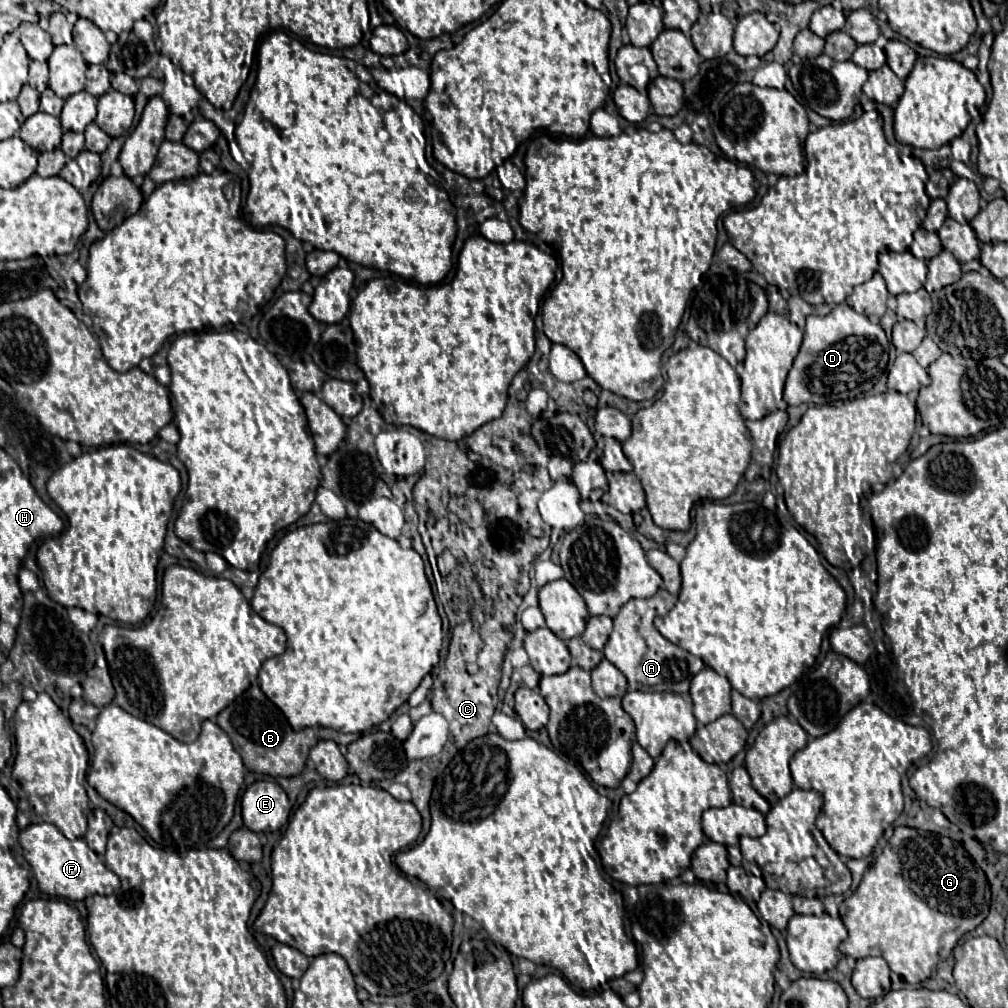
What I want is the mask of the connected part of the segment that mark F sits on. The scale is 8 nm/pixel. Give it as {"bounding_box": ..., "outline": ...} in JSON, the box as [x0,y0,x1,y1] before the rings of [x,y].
{"bounding_box":[20,824,120,902],"outline":[[[30,824],[20,832],[20,846],[24,850],[24,858],[32,866],[32,872],[38,880],[38,888],[48,896],[76,902],[94,894],[108,896],[120,888],[118,876],[106,868],[100,856],[94,850],[90,850],[82,838],[68,840],[54,824]]]}

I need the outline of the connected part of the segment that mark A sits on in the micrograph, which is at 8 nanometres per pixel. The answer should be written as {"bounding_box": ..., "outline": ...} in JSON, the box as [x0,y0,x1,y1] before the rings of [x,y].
{"bounding_box":[604,588,704,694],"outline":[[[660,588],[650,600],[628,600],[614,616],[614,630],[604,646],[604,656],[626,676],[628,690],[668,690],[686,694],[690,680],[704,668],[704,662],[666,640],[652,624],[656,616],[664,616],[674,604],[674,594]]]}

